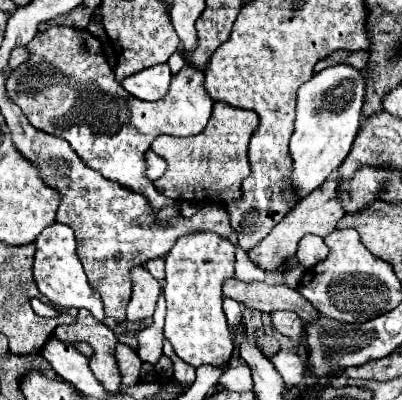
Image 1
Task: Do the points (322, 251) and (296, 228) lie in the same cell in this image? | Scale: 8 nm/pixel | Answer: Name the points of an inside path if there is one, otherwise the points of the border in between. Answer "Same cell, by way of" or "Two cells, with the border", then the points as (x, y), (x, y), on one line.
Two cells, with the border (294, 261), (295, 254), (298, 245), (302, 240), (302, 237), (312, 234), (324, 238)

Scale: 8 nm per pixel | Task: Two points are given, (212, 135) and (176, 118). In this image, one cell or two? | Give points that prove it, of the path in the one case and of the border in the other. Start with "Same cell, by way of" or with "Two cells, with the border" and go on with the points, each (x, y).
Two cells, with the border (151, 150), (154, 139), (160, 135), (189, 137), (202, 132), (210, 120), (215, 102)

